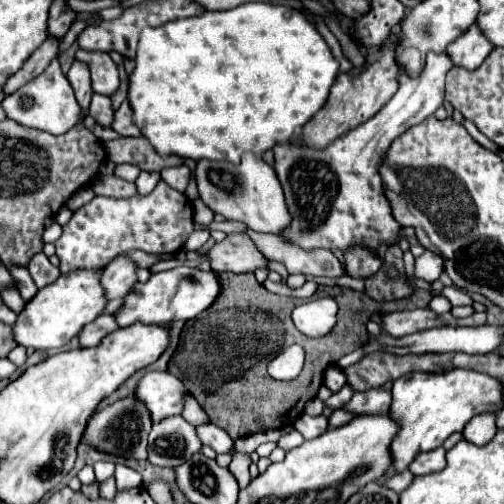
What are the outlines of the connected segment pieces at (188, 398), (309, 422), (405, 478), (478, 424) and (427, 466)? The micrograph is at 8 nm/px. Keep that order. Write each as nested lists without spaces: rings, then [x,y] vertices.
[[[189,392],[183,394],[183,414],[181,414],[181,416],[183,416],[187,422],[191,422],[193,426],[199,426],[199,424],[203,424],[203,422],[209,422],[207,414],[199,408],[197,400],[195,400]]]
[[[303,414],[303,416],[299,416],[299,420],[295,420],[293,426],[303,434],[305,440],[311,440],[311,438],[315,438],[327,430],[327,418],[323,414],[321,416]]]
[[[407,470],[407,472],[401,472],[401,474],[395,474],[389,482],[387,482],[387,486],[391,488],[391,490],[395,490],[395,492],[403,492],[405,488],[407,488],[407,484],[411,484],[413,482],[413,474]]]
[[[483,412],[479,416],[475,416],[463,430],[463,438],[477,444],[477,446],[483,446],[487,444],[495,432],[497,432],[497,412]]]
[[[435,448],[431,452],[423,452],[419,454],[409,470],[415,474],[415,476],[423,476],[423,474],[431,474],[431,472],[437,472],[437,470],[443,470],[447,464],[445,460],[445,448]]]

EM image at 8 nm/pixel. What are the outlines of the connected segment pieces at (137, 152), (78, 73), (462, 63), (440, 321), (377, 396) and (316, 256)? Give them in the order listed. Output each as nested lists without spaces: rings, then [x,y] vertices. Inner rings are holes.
[[[143,136],[139,138],[115,138],[105,142],[105,150],[109,160],[113,160],[115,164],[135,164],[141,170],[155,170],[161,172],[167,166],[179,166],[183,164],[181,156],[161,156],[149,140],[145,140]]]
[[[73,60],[71,68],[69,68],[69,74],[67,74],[73,90],[75,90],[75,96],[83,108],[83,116],[87,114],[87,108],[89,108],[89,100],[93,96],[93,88],[91,88],[91,74],[89,74],[89,68],[85,62],[79,62],[79,60]]]
[[[475,24],[453,44],[447,46],[447,56],[451,58],[453,66],[465,68],[465,70],[475,70],[481,66],[481,62],[487,58],[491,52],[491,44],[487,44],[485,36],[475,28]]]
[[[429,308],[411,310],[411,312],[389,312],[381,314],[383,330],[395,338],[407,336],[413,332],[439,328],[439,326],[483,326],[487,322],[487,314],[473,314],[469,318],[455,318],[453,314],[433,314]]]
[[[365,390],[365,392],[355,392],[353,398],[343,406],[345,412],[353,416],[381,416],[387,414],[391,406],[391,392],[381,390]]]
[[[247,232],[257,248],[269,258],[281,262],[289,274],[305,274],[305,276],[327,276],[337,278],[345,276],[345,268],[333,252],[327,250],[301,250],[295,244],[285,242],[281,236],[275,234],[261,234],[261,232]]]

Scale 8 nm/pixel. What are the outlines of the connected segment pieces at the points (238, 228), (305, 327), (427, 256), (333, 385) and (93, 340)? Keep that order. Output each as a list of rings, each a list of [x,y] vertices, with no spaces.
[[[223,220],[223,222],[213,222],[213,224],[209,226],[209,230],[223,230],[225,234],[231,234],[231,232],[247,232],[249,228],[247,228],[243,222]]]
[[[311,300],[293,310],[293,322],[305,336],[323,336],[335,326],[335,300]]]
[[[425,250],[422,255],[415,259],[415,276],[425,282],[435,282],[443,270],[443,260],[441,256]]]
[[[331,364],[327,370],[325,370],[325,386],[331,388],[333,392],[337,392],[347,380],[345,380],[345,372],[337,366],[337,364]]]
[[[101,314],[101,316],[97,316],[91,324],[87,324],[85,328],[83,328],[83,332],[79,334],[79,342],[81,342],[81,346],[85,348],[89,348],[89,346],[97,346],[107,334],[111,334],[111,332],[115,332],[119,326],[117,326],[117,322],[115,322],[115,318],[111,316],[111,314]]]

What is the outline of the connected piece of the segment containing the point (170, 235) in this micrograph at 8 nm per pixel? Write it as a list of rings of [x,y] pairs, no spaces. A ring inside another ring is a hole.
[[[165,180],[147,196],[131,196],[123,200],[95,196],[89,204],[73,212],[71,220],[63,226],[61,238],[55,242],[61,274],[75,270],[105,268],[123,250],[143,250],[153,256],[177,254],[187,238],[193,234],[193,206],[189,198]]]

